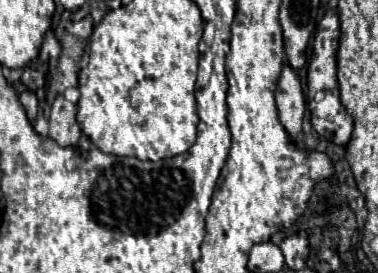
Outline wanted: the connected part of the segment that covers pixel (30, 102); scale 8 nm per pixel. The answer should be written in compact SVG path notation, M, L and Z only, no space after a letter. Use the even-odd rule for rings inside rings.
M26 90L26 92L22 92L22 94L20 94L20 102L22 102L22 106L26 108L28 120L30 120L30 122L34 122L36 112L38 112L38 98L36 98L36 94L34 94L34 92L30 92L30 90Z

